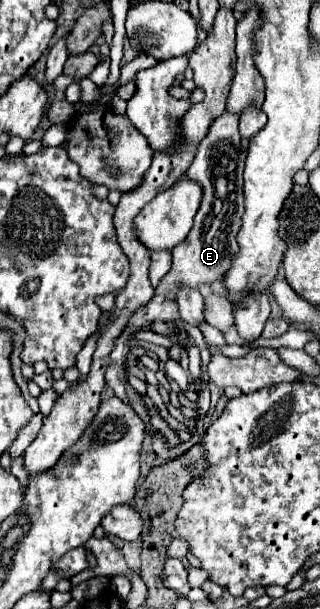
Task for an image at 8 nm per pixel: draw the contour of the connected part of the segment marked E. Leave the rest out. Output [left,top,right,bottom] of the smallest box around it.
[157,112,247,300]

